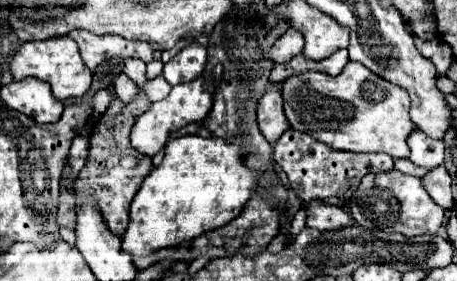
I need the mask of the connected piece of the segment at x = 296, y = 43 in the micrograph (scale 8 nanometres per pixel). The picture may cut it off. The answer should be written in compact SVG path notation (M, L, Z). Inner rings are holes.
M286 31L282 37L276 39L276 43L270 47L270 59L272 63L286 63L294 55L298 55L304 47L304 39L298 31Z

